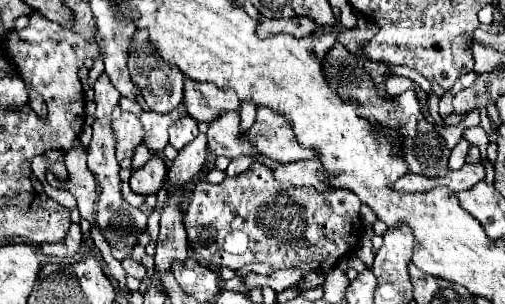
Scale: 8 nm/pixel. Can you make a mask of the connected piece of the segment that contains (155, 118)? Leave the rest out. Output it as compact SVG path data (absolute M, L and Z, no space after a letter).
M182 106L172 110L172 112L168 112L168 114L156 114L152 110L146 110L140 116L140 120L144 124L144 130L146 130L144 146L150 148L152 152L162 152L162 148L168 144L168 128L170 128L170 124L176 118L180 118L182 114L184 114Z

